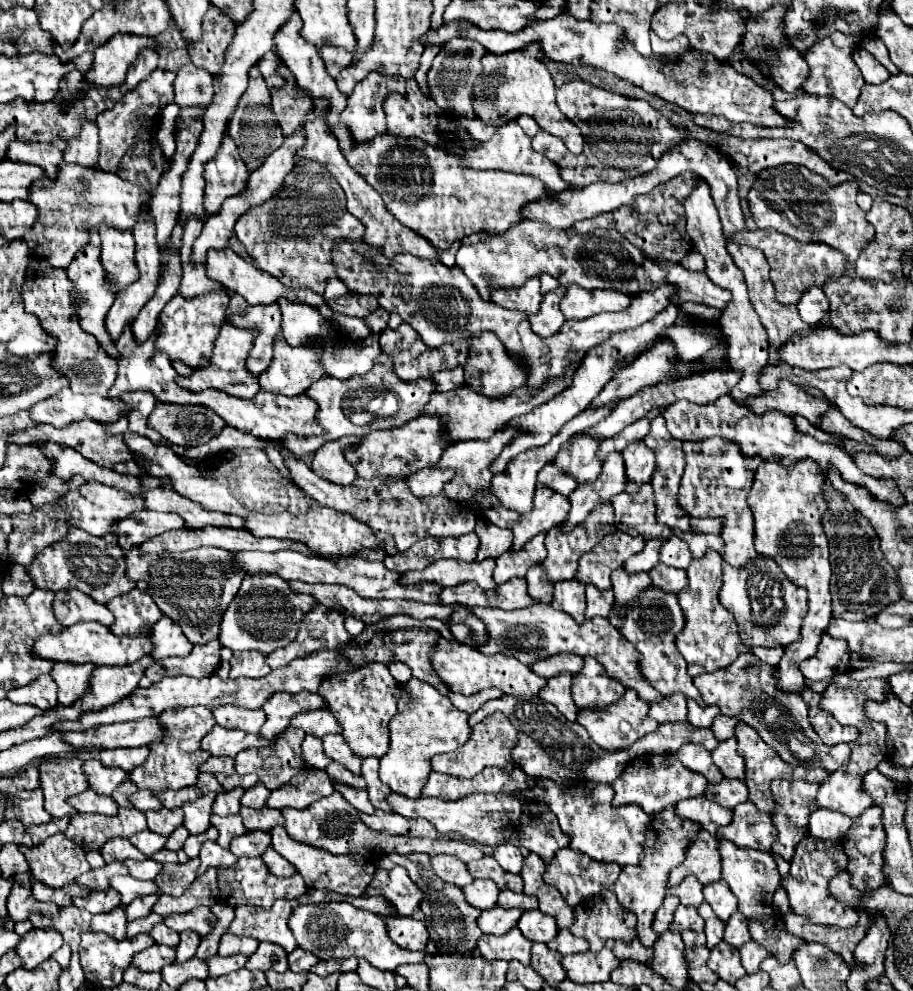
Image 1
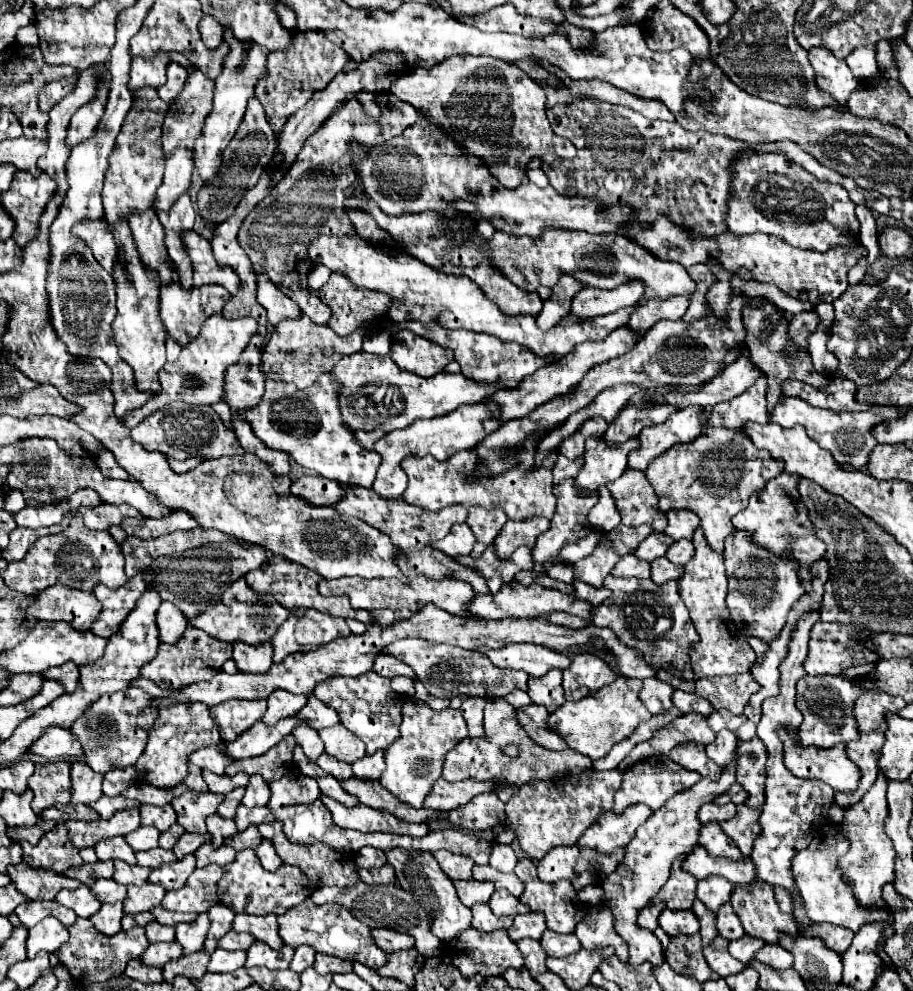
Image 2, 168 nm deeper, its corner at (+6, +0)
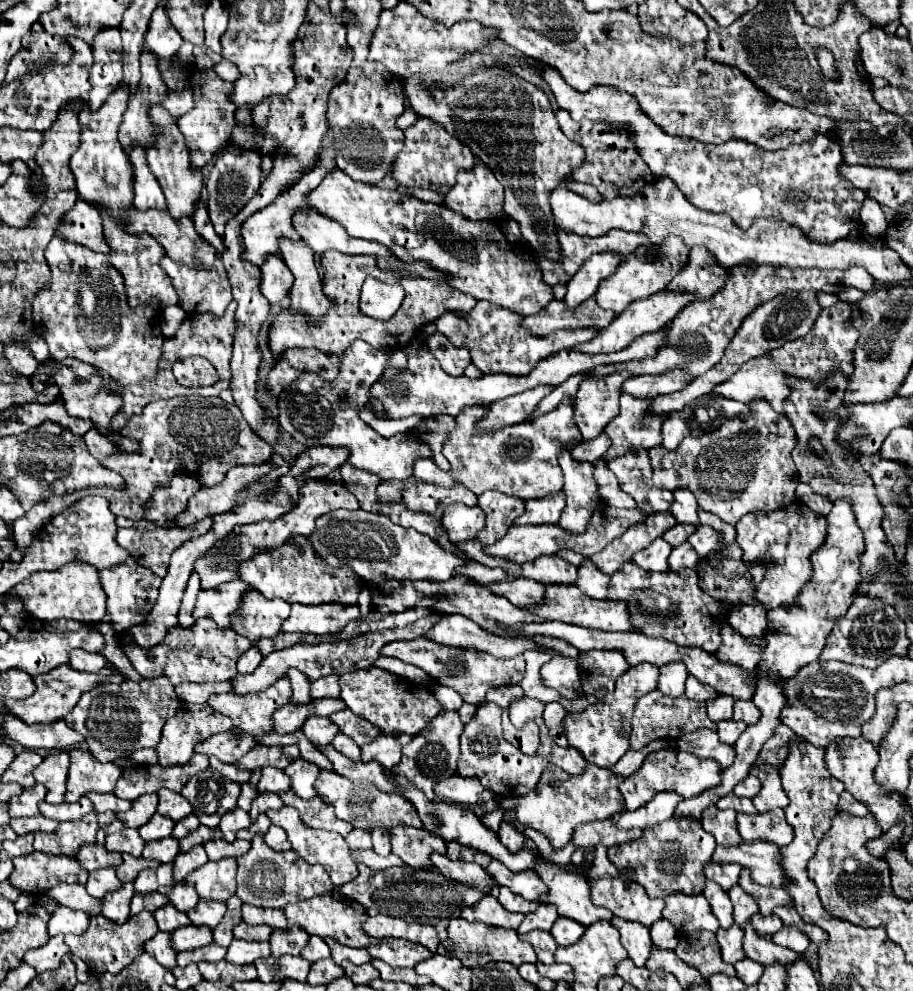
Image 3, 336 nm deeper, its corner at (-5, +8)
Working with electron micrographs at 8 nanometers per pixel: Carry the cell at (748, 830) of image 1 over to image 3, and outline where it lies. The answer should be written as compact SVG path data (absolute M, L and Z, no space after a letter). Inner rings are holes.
M769 810L765 814L737 814L737 828L743 842L773 842L785 846L793 838L793 828L785 822L783 810Z

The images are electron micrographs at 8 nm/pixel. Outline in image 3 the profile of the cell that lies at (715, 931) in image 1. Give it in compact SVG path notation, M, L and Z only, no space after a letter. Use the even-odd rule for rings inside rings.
M707 882L705 890L703 890L703 896L709 900L709 904L713 908L713 914L717 916L721 928L727 930L733 924L733 904L731 904L729 896L715 882Z

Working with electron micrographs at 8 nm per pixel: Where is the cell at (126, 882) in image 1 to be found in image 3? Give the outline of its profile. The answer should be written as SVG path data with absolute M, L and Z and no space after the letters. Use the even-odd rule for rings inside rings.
M103 868L97 872L89 872L89 880L85 886L89 894L93 894L95 898L103 898L109 890L119 890L123 882L117 878L115 868Z

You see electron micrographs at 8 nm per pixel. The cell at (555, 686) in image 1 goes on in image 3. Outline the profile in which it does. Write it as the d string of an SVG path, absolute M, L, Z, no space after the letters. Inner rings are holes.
M553 658L541 668L541 682L547 688L557 690L563 698L575 700L583 696L577 660L573 658Z

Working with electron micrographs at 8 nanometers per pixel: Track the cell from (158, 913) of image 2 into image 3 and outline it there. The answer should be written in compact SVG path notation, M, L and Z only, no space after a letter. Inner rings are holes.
M183 882L175 884L173 888L163 888L161 890L169 900L171 904L177 908L177 910L183 910L183 912L189 912L197 906L199 898L197 898L197 892L193 890L193 886L187 886Z

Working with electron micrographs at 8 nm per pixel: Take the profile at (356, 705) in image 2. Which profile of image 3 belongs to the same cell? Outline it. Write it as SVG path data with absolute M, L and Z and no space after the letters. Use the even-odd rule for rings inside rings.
M371 666L369 670L355 670L353 674L341 674L339 686L341 700L347 704L347 708L365 718L367 722L373 722L373 726L377 726L383 734L419 734L427 726L427 722L441 712L441 704L435 700L429 688L409 684L407 692L405 684L395 674L377 666Z

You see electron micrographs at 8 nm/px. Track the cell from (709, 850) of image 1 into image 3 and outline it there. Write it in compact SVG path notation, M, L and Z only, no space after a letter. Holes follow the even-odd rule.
M753 842L739 846L717 846L713 852L713 862L727 864L737 862L751 872L751 876L763 886L783 886L785 878L779 868L779 846L771 842Z

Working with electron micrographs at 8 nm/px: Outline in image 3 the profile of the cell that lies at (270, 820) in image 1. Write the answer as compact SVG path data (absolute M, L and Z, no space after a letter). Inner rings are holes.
M267 792L267 794L259 794L259 796L253 800L253 804L251 804L249 816L251 816L251 820L255 822L259 814L269 812L269 810L277 810L277 808L281 808L281 806L283 806L283 802L281 802L281 798L279 798L277 794L269 794L269 792Z

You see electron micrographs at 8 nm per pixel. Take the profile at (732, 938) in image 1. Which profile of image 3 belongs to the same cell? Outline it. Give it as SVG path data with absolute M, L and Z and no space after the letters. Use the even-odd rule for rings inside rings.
M733 886L729 890L729 898L731 898L733 906L735 906L735 924L739 924L743 928L745 922L749 922L749 918L759 912L757 904L739 886Z

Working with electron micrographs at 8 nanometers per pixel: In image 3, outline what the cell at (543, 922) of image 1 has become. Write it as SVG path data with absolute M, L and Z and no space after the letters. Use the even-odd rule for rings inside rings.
M539 904L539 908L531 914L525 916L525 920L521 922L521 926L517 928L519 934L525 934L529 930L551 930L553 922L559 918L557 908L553 904Z

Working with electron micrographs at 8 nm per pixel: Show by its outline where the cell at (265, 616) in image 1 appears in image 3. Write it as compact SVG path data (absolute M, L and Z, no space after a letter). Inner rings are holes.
M231 580L211 590L201 590L197 604L195 604L195 618L211 618L217 626L229 628L231 626L231 614L239 610L241 598L251 590L247 582Z

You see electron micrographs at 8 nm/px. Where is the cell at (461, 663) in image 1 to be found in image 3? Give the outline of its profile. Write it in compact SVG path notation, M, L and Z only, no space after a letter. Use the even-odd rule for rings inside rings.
M415 638L415 640L401 640L385 644L381 654L399 658L407 664L423 668L431 678L437 678L437 684L449 686L461 694L461 698L469 704L481 704L485 698L485 692L489 688L497 686L513 686L519 684L525 676L525 660L523 656L517 658L495 658L485 652L467 650L467 648L455 648L455 646L441 646L437 642L431 642L429 638Z

